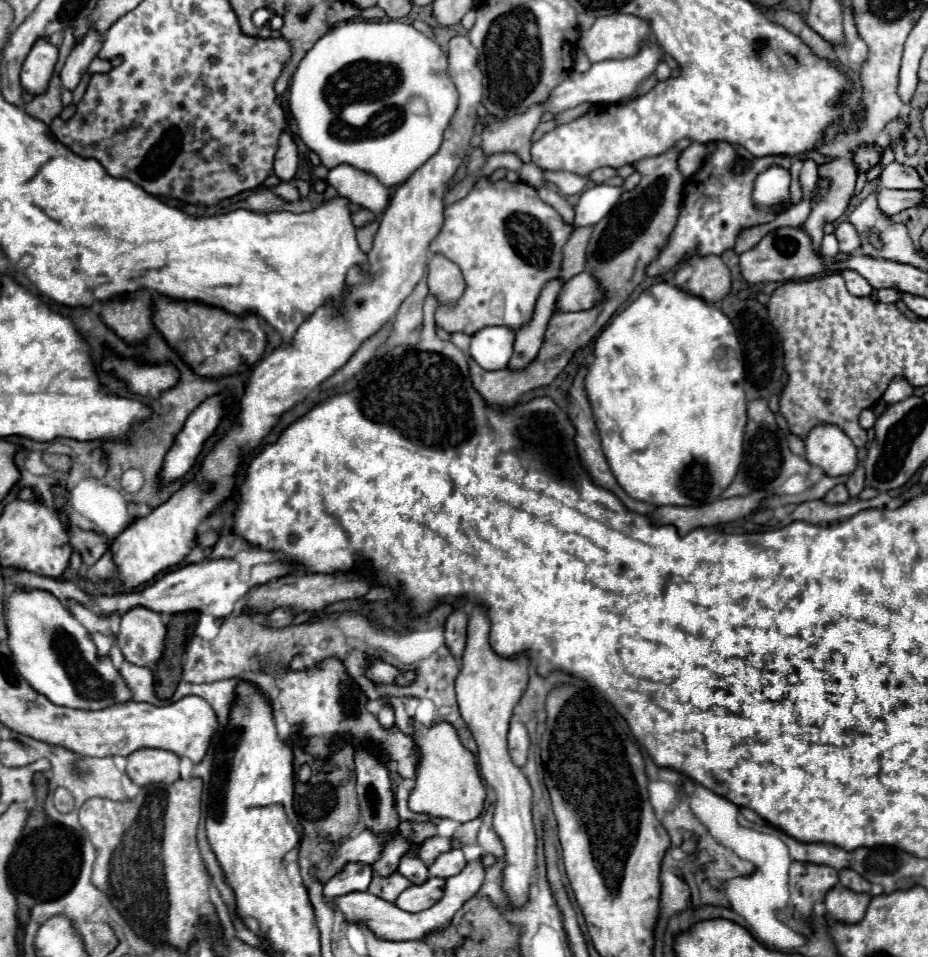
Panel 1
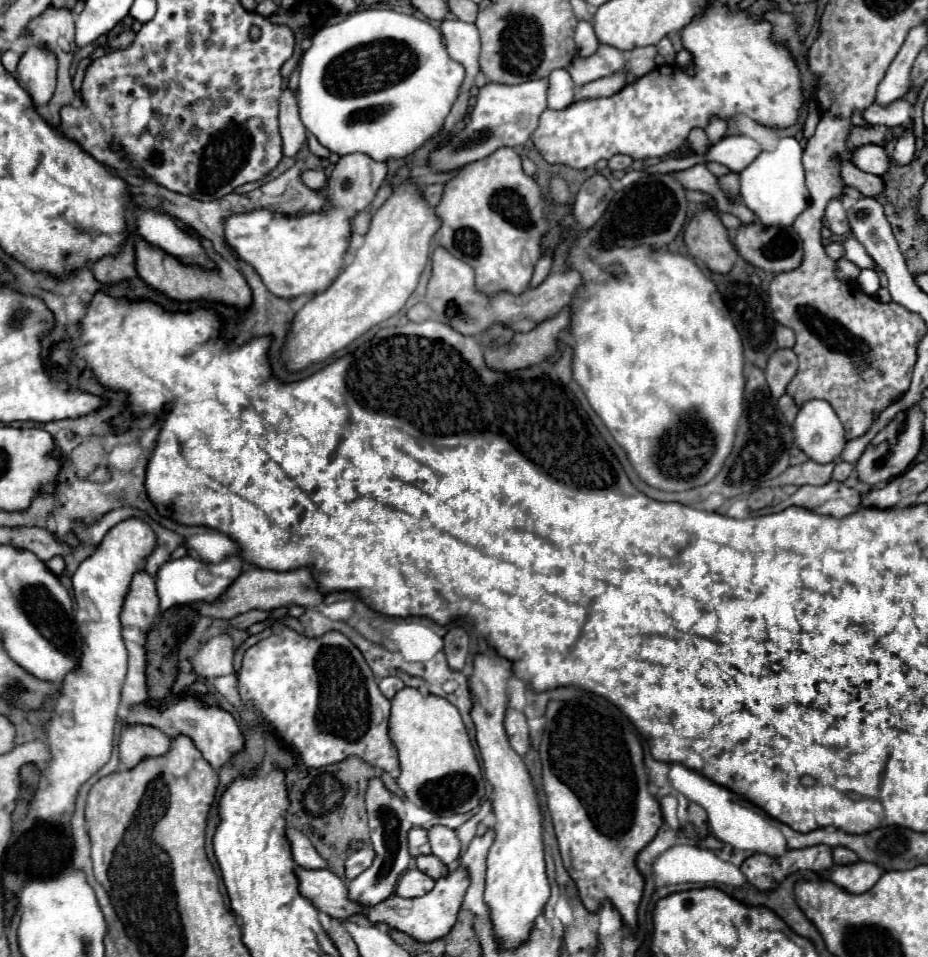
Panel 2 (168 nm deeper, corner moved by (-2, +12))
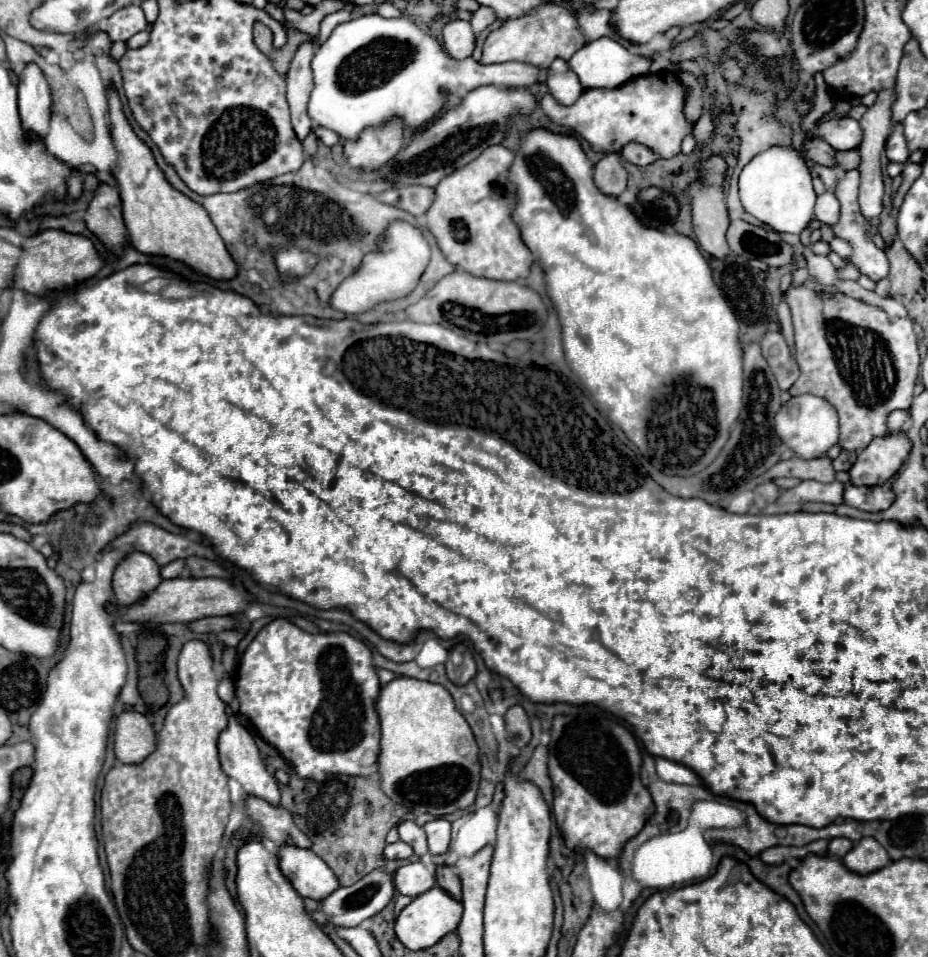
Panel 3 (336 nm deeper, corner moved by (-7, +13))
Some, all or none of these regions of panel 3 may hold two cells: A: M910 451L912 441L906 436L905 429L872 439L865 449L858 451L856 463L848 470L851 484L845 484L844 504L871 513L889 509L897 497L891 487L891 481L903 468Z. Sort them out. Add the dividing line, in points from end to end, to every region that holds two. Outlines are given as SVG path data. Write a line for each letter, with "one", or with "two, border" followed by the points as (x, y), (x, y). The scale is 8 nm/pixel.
A: two, border (890, 481), (871, 486), (850, 484)

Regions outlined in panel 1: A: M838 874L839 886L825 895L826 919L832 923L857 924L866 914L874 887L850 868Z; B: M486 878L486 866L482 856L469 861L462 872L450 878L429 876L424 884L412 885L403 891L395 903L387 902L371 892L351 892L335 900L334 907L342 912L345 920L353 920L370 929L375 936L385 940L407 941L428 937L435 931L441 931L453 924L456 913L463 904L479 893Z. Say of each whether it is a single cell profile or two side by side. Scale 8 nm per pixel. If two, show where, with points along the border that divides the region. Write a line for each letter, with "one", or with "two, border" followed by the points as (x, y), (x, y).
A: two, border (839, 886), (847, 887), (859, 893), (872, 894)
B: two, border (446, 879), (440, 898), (433, 905), (421, 911), (406, 911), (394, 904)

